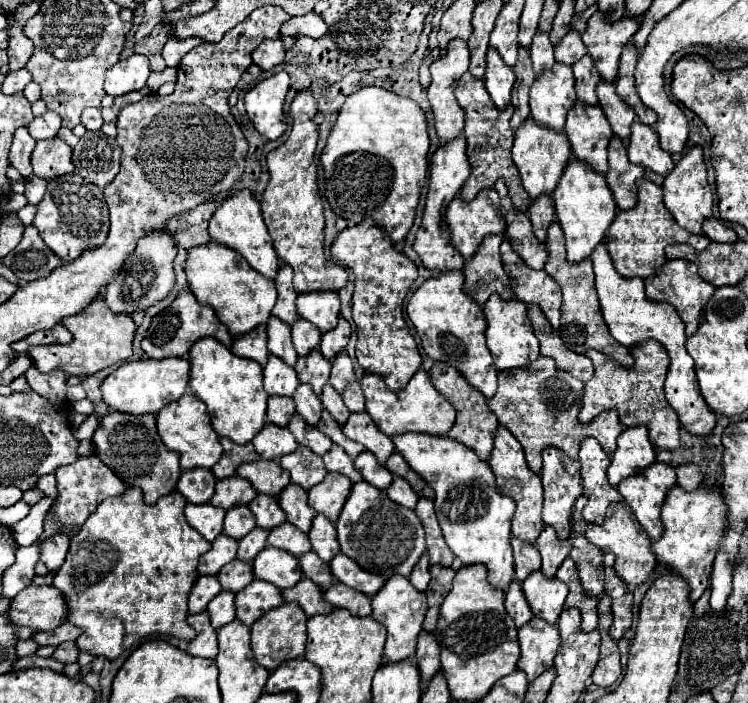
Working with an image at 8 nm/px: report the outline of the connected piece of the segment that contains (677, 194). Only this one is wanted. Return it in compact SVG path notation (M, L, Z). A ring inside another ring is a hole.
M695 146L687 154L683 154L683 158L675 164L671 174L665 178L665 182L663 182L663 202L665 202L665 208L673 214L675 222L683 230L687 230L691 234L703 234L701 224L713 212L713 192L711 192L711 186L707 182L707 166L705 166L701 146Z

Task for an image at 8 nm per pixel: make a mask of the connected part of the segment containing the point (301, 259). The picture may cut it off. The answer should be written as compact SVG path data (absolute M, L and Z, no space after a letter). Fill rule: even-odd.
M299 92L291 104L291 134L289 138L275 148L273 152L267 154L267 168L271 174L271 180L265 188L265 192L261 194L261 214L263 220L269 228L269 234L273 238L273 246L275 252L279 256L281 262L289 264L295 272L293 278L293 288L297 290L297 294L305 294L305 292L323 292L323 290L341 290L343 286L347 286L349 274L337 264L327 260L325 250L323 250L323 204L319 198L319 188L317 188L317 166L313 162L313 154L315 154L315 144L317 144L317 124L315 124L315 114L317 114L317 102L313 100L313 96L309 92Z

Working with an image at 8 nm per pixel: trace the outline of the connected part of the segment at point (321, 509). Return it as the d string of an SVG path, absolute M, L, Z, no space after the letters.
M327 474L321 484L313 486L307 492L309 506L315 508L315 512L323 514L327 520L337 522L341 506L349 496L349 490L351 490L351 482L343 474Z

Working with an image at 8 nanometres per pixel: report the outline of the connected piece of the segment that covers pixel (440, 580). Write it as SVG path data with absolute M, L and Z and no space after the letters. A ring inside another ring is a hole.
M431 566L431 582L429 582L429 588L425 590L425 594L427 594L427 614L425 614L425 622L423 622L425 632L435 630L437 616L439 616L439 606L451 590L453 574L455 574L453 568Z

